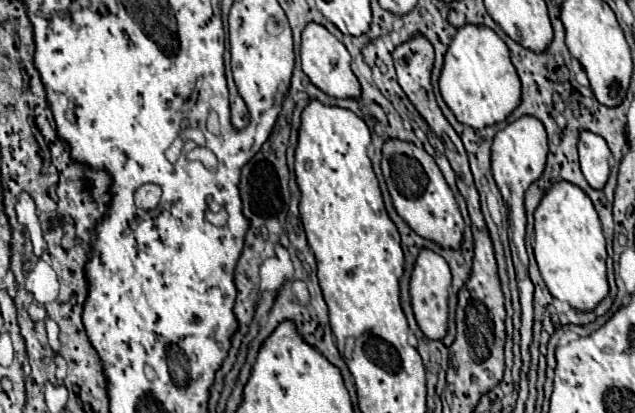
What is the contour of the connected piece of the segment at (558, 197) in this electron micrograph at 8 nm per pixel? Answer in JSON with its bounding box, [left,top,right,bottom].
[534,180,608,310]

